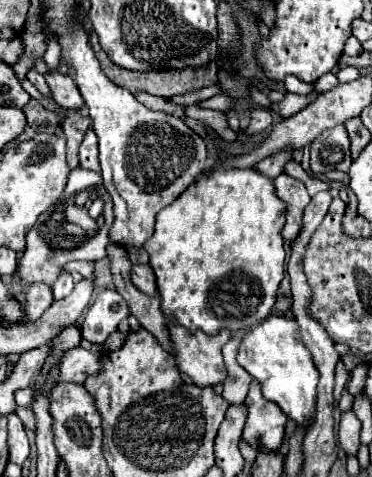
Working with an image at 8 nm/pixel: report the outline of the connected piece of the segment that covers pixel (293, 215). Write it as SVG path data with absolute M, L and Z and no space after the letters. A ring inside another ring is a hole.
M282 173L274 179L274 189L276 189L276 195L284 203L288 203L286 223L282 227L282 237L286 241L294 241L302 229L302 213L304 213L306 205L310 203L310 195L308 195L302 181L298 181L298 185L296 185L296 181L286 173Z

